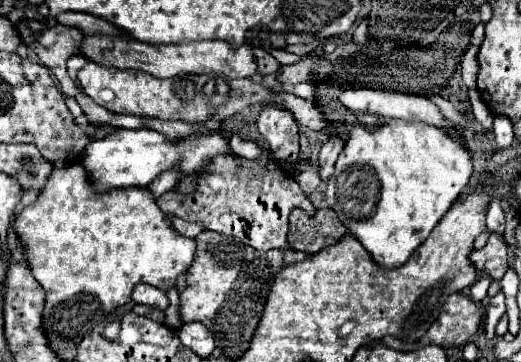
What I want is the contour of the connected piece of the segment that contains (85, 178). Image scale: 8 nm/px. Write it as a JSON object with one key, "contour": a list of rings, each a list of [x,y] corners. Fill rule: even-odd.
{"contour":[[[78,163],[54,169],[54,173],[48,177],[44,191],[40,191],[36,203],[28,205],[16,219],[16,231],[26,247],[28,265],[36,281],[46,291],[46,305],[44,305],[46,333],[48,331],[62,335],[90,333],[90,329],[102,323],[110,311],[130,301],[132,289],[138,283],[148,283],[162,291],[170,291],[176,285],[176,279],[190,269],[196,257],[196,239],[184,237],[172,227],[172,221],[158,207],[148,187],[124,187],[98,193],[94,189],[90,173]]]}

